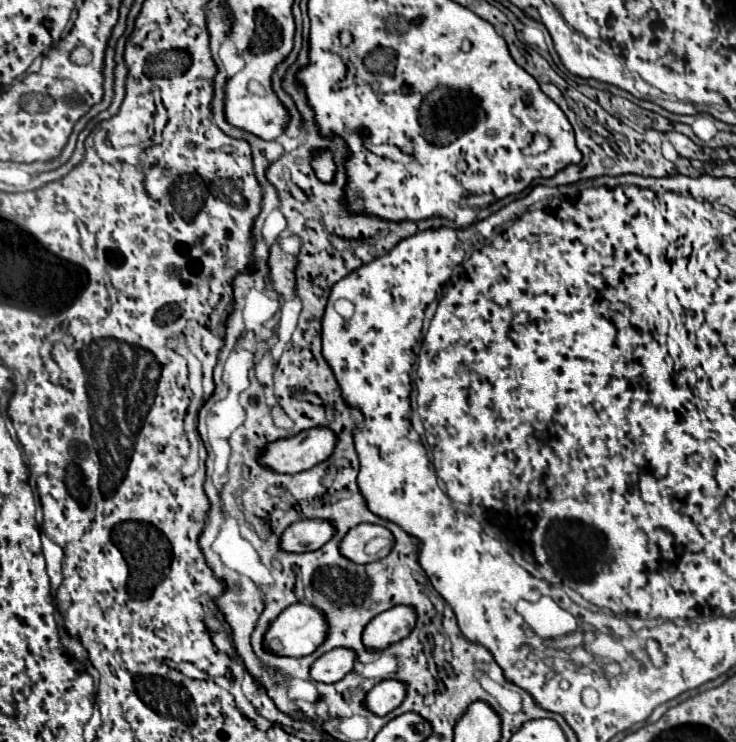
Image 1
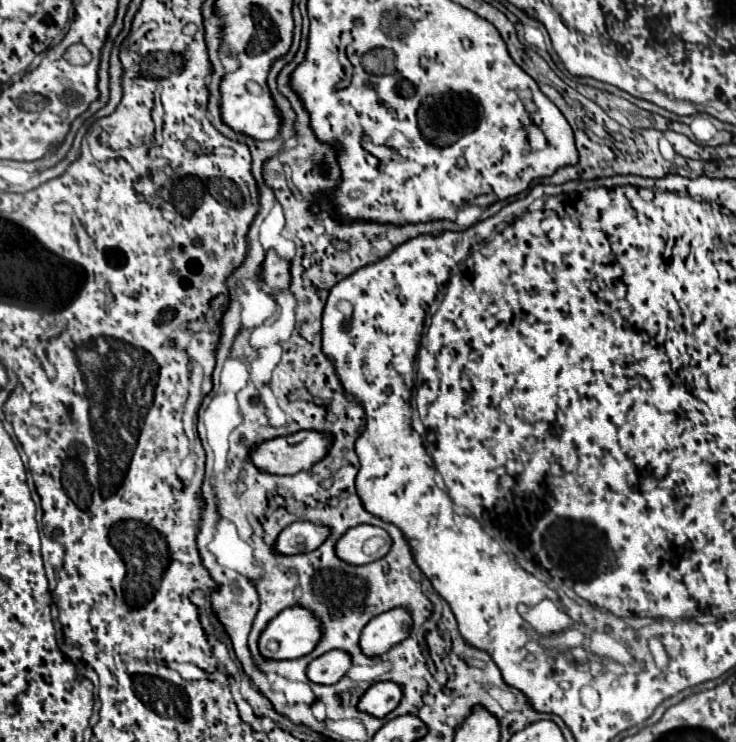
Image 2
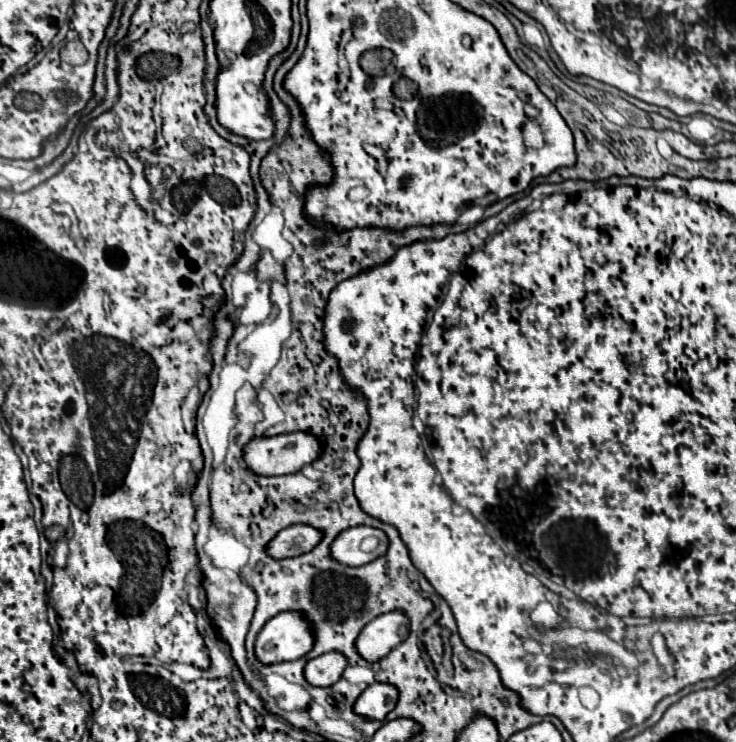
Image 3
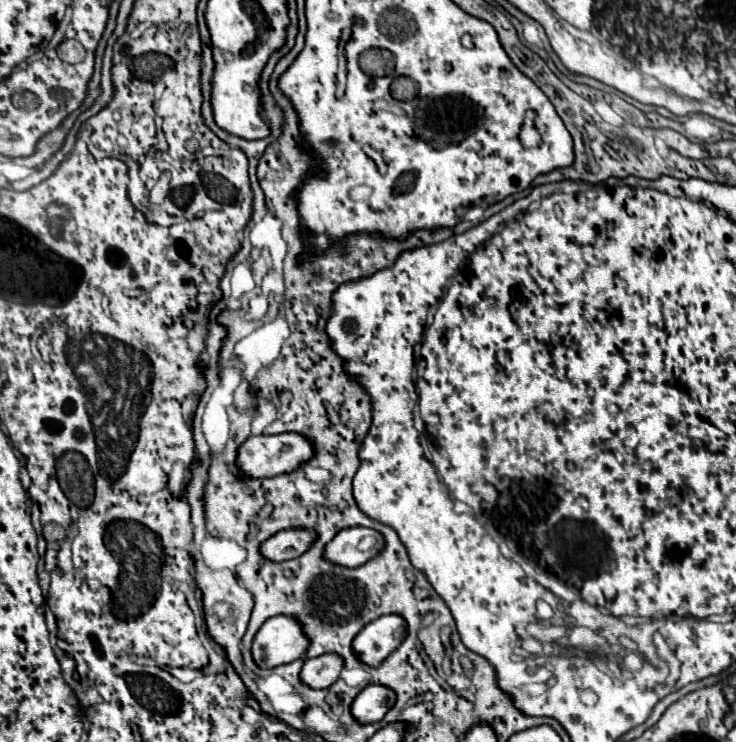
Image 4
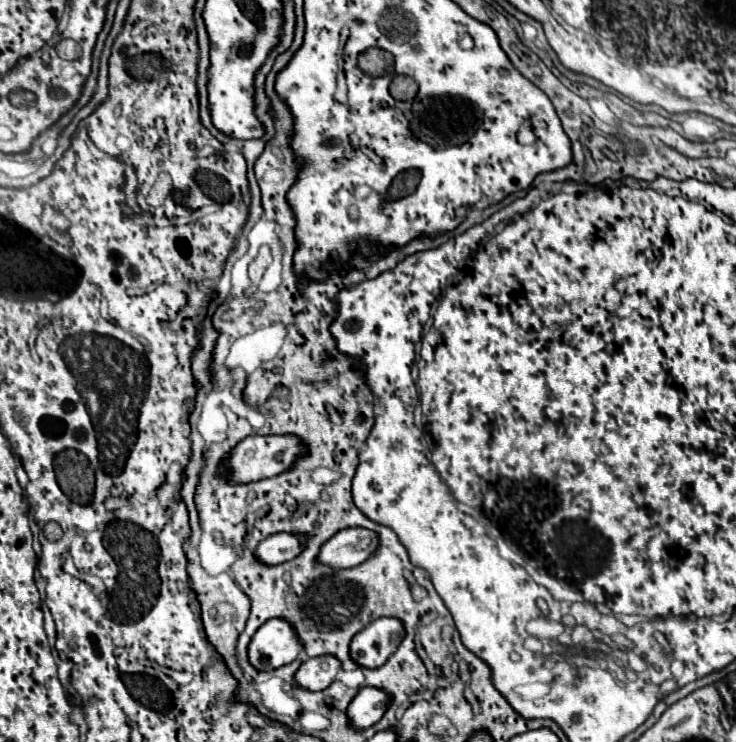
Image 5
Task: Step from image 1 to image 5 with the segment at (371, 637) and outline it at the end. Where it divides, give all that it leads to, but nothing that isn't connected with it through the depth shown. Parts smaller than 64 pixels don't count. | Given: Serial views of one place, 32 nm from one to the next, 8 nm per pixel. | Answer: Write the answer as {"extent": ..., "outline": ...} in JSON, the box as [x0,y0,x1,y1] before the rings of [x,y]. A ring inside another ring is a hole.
{"extent":[350,616,404,668],"outline":[[[384,616],[368,624],[364,632],[358,632],[352,638],[350,654],[364,668],[378,668],[400,646],[402,638],[404,624],[398,618]]]}

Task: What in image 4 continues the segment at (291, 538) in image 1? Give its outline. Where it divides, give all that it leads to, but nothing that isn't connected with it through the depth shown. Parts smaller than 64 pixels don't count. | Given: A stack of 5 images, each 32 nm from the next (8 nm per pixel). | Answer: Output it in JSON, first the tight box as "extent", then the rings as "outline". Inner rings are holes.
{"extent":[260,528,316,562],"outline":[[[288,528],[268,538],[260,552],[272,562],[282,562],[304,554],[316,542],[316,532],[308,532],[308,528]]]}

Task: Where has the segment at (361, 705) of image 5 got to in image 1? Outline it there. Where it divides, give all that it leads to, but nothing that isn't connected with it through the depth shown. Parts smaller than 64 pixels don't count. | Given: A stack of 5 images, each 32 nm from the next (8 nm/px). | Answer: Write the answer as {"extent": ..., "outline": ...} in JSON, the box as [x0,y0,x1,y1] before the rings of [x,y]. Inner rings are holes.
{"extent":[366,678,408,716],"outline":[[[394,678],[378,682],[366,696],[368,710],[372,710],[378,716],[392,712],[394,708],[398,708],[402,704],[402,700],[406,696],[406,688],[408,688],[408,684],[394,680]]]}

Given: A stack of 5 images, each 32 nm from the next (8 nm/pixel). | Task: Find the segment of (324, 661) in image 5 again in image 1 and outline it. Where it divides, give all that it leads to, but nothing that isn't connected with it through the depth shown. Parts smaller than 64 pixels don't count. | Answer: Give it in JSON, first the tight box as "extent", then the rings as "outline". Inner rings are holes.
{"extent":[310,648,356,682],"outline":[[[334,648],[326,654],[322,654],[310,668],[310,678],[316,682],[338,682],[348,672],[352,672],[356,664],[356,652],[352,648]]]}

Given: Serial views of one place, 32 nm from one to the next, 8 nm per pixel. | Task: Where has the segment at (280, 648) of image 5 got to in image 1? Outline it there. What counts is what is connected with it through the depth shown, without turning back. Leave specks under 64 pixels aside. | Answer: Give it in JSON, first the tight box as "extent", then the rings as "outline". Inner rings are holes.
{"extent":[264,604,328,656],"outline":[[[292,604],[272,622],[264,644],[280,656],[308,656],[324,642],[324,636],[328,636],[324,616],[312,604]]]}

